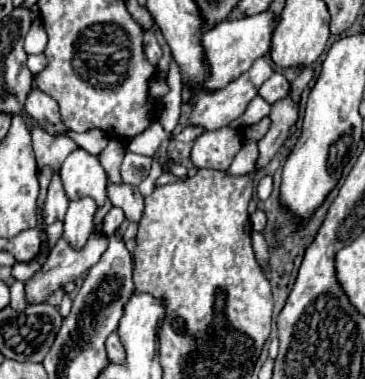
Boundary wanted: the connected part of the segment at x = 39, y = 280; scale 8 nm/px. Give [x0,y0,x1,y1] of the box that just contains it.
[24,224,106,304]

